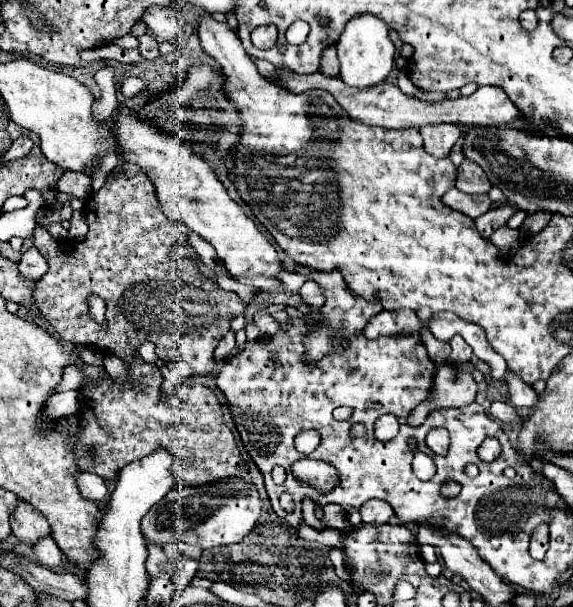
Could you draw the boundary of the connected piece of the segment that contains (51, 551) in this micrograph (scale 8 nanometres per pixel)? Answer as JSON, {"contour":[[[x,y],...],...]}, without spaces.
{"contour":[[[46,535],[44,539],[38,539],[38,541],[32,545],[32,551],[34,551],[34,555],[38,557],[38,561],[40,561],[44,567],[48,567],[48,569],[62,565],[62,553],[60,553],[58,545],[54,543],[54,539],[52,539],[50,535]]]}

